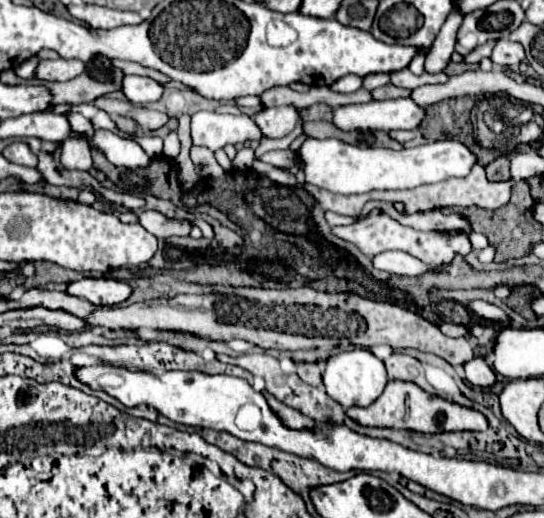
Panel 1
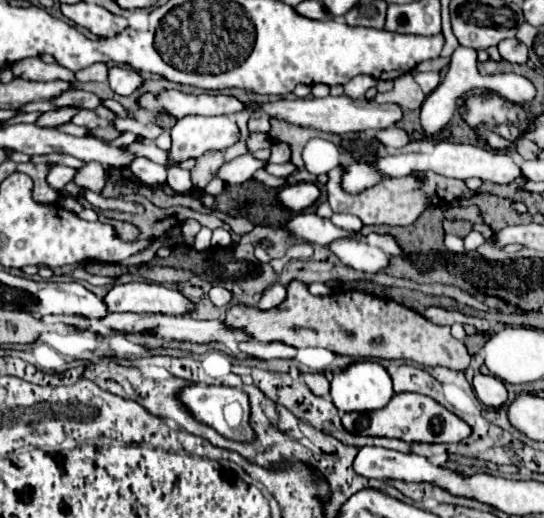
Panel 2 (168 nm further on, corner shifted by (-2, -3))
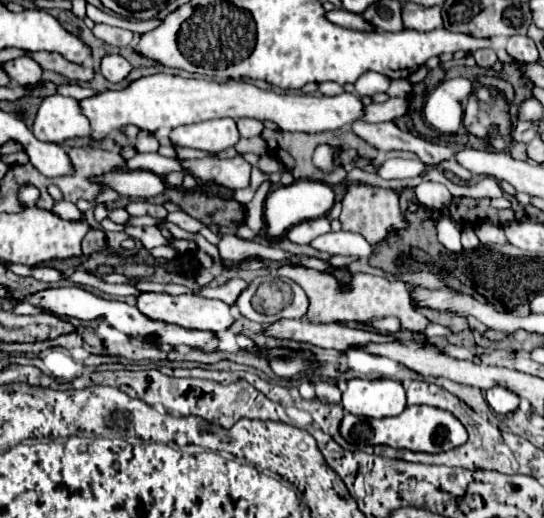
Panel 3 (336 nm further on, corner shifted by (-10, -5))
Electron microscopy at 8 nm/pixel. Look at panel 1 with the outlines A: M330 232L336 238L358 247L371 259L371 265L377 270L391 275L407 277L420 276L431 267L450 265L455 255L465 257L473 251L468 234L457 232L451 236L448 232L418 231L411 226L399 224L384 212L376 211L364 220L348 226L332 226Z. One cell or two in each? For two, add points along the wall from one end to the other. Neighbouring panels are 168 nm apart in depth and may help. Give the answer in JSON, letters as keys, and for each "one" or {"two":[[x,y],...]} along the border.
{"A":{"two":[[369,257],[380,251],[394,249],[406,252],[430,267]]}}

